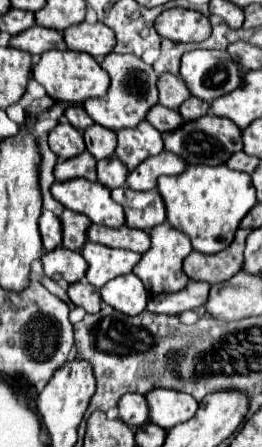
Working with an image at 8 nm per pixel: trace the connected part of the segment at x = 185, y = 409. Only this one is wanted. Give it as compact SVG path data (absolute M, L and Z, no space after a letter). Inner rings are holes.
M153 388L145 394L149 404L149 422L169 430L195 416L199 404L191 394L173 388Z

